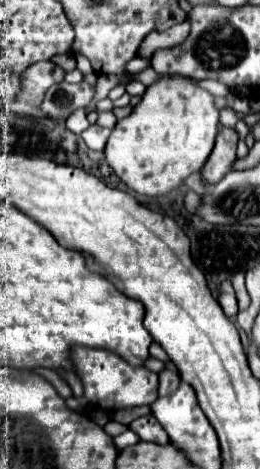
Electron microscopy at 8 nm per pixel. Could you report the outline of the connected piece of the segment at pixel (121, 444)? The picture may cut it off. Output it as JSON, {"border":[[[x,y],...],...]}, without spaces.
{"border":[[[127,430],[127,432],[119,434],[119,436],[115,436],[113,440],[115,440],[115,446],[117,446],[119,450],[121,450],[121,448],[125,448],[125,446],[131,446],[131,444],[137,444],[137,442],[139,442],[139,436],[137,436],[135,432]]]}

